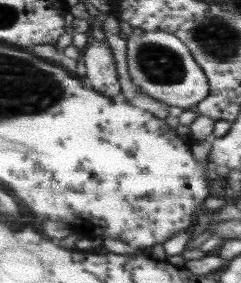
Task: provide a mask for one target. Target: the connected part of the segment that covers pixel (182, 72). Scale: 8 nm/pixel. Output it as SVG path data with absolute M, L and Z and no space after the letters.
M142 32L126 38L128 74L130 80L140 86L142 92L167 106L189 109L202 102L209 93L206 73L194 60L188 47L168 32Z

